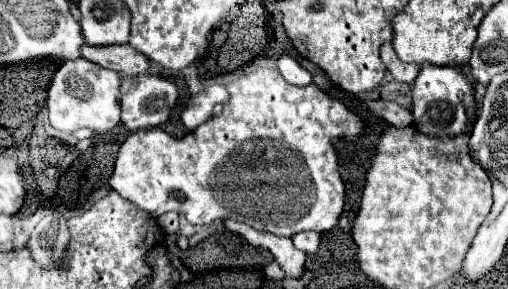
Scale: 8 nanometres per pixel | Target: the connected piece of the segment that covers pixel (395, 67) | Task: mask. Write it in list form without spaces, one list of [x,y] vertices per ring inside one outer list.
[[[385,43],[381,47],[381,61],[387,67],[387,71],[393,75],[393,79],[397,79],[401,83],[413,83],[415,77],[419,75],[419,69],[421,69],[415,63],[403,63],[397,57],[397,53],[395,53],[395,49],[393,49],[391,43]]]

